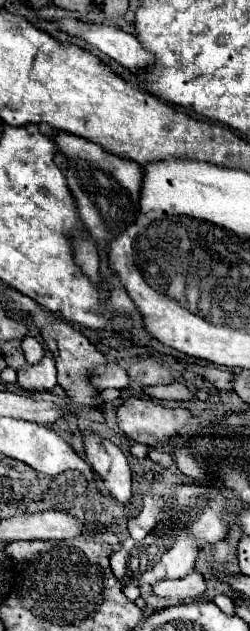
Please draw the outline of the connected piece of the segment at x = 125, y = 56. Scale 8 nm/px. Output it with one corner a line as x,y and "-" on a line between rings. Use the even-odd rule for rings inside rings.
70,17
60,19
56,25
60,31
72,37
80,37
88,41
90,45
98,47
102,53
116,59
126,69
142,71
152,61
150,53
136,41
136,37
122,29
110,27
110,25
90,25
78,19
70,19

